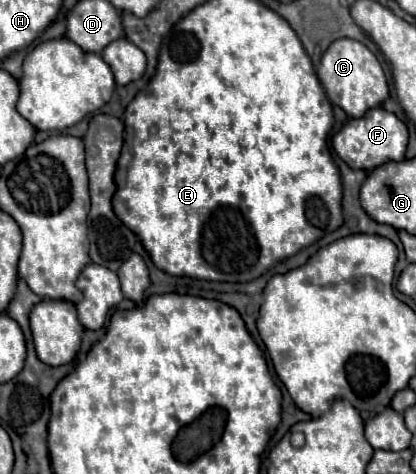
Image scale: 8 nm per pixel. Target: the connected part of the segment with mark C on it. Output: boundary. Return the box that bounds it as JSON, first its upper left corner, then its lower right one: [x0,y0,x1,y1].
[317,38,389,118]

